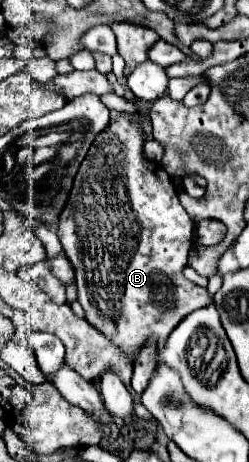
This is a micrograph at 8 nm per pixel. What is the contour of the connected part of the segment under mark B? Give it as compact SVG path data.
M126 114L112 120L82 160L58 222L58 238L66 258L74 266L78 302L84 308L84 318L120 348L132 364L148 338L156 340L158 352L166 344L170 332L190 312L212 302L206 288L192 284L182 274L188 264L188 252L194 244L194 222L182 208L170 176L154 170L144 158L142 146L144 132L138 122L130 120Z

